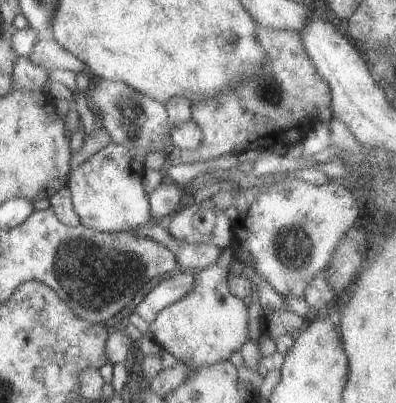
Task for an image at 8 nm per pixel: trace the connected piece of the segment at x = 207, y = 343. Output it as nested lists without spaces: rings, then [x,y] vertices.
[[[219,256],[213,264],[198,270],[194,287],[176,303],[162,308],[148,324],[160,350],[191,368],[228,360],[247,342],[248,306],[227,290],[228,264],[228,256]]]

